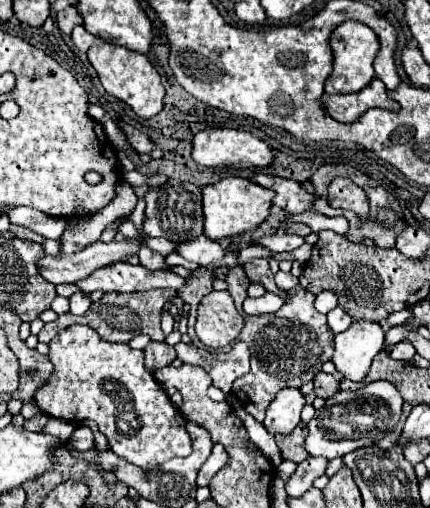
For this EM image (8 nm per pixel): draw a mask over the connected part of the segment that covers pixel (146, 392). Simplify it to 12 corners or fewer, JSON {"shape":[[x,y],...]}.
{"shape":[[81,324],[49,348],[43,414],[93,420],[143,470],[191,454],[143,350]]}

